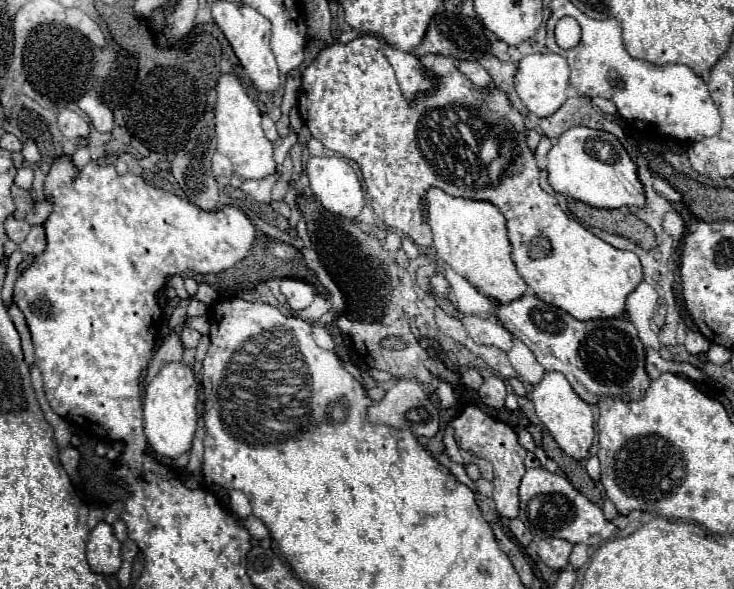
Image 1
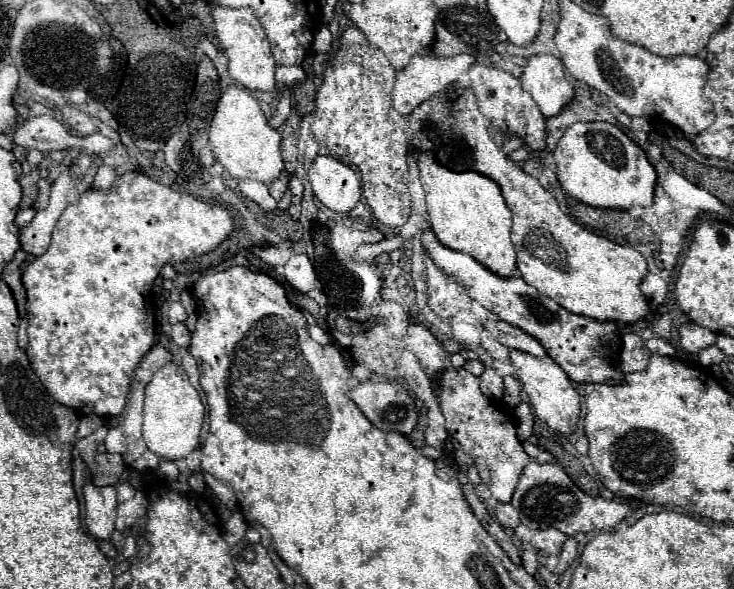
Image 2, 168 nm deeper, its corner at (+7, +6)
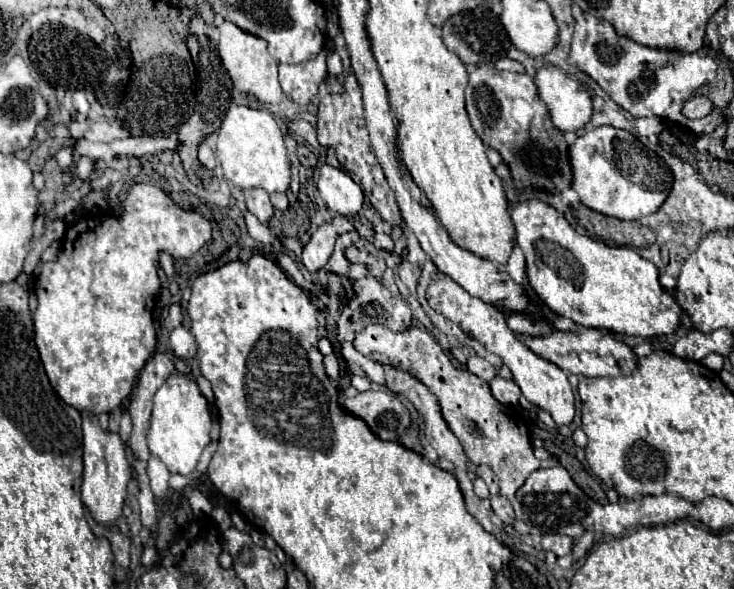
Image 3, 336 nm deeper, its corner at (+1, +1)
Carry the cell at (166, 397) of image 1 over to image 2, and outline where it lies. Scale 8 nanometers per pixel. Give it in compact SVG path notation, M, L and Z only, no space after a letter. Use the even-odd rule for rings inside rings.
M168 362L146 384L144 394L144 442L146 446L164 458L184 458L198 446L198 434L202 428L204 406L198 392L192 388L186 372Z

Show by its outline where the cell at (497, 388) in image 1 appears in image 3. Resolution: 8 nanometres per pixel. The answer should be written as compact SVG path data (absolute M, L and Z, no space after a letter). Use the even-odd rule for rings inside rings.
M494 377L490 381L490 389L492 389L492 395L502 403L502 405L518 405L520 401L520 387L514 383L514 381L506 381L502 377Z

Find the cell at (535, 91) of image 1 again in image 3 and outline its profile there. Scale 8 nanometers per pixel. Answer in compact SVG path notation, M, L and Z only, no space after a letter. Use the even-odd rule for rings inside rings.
M546 65L536 73L536 85L542 101L548 105L552 123L560 131L580 131L592 117L592 97L562 69Z

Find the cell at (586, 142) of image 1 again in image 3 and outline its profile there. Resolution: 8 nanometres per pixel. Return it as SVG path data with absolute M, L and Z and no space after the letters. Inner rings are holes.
M598 127L582 137L576 139L576 143L570 147L570 163L572 163L572 171L574 171L574 181L572 181L572 189L580 195L580 201L602 213L608 217L616 217L616 219L640 219L644 215L656 213L660 209L660 205L666 201L674 177L670 173L670 169L666 167L666 163L662 163L662 159L650 151L648 147L644 147L640 143L640 139L636 139L632 133L624 131L624 129L616 129L616 127Z

